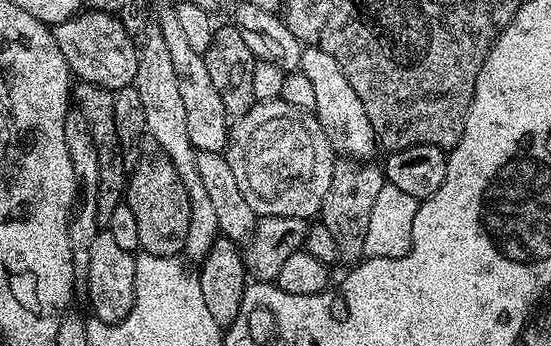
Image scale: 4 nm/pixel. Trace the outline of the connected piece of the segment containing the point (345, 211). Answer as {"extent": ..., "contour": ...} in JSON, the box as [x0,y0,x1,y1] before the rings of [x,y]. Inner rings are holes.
{"extent":[320,159,384,262],"contour":[[[339,159],[332,170],[328,194],[324,194],[320,223],[332,233],[336,250],[344,261],[358,262],[364,256],[364,234],[368,234],[368,217],[384,183],[384,172],[374,162]]]}

